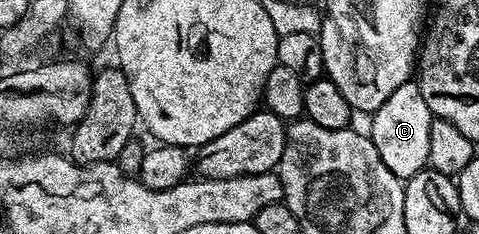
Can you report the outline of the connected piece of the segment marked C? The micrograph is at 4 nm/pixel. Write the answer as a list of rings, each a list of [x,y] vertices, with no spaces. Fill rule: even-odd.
[[[411,79],[403,83],[403,87],[395,87],[395,91],[387,95],[387,103],[373,112],[370,120],[373,122],[367,128],[368,137],[375,143],[375,151],[379,151],[379,159],[387,163],[387,171],[391,171],[396,177],[408,179],[428,166],[427,147],[431,143],[433,118],[416,80]]]

